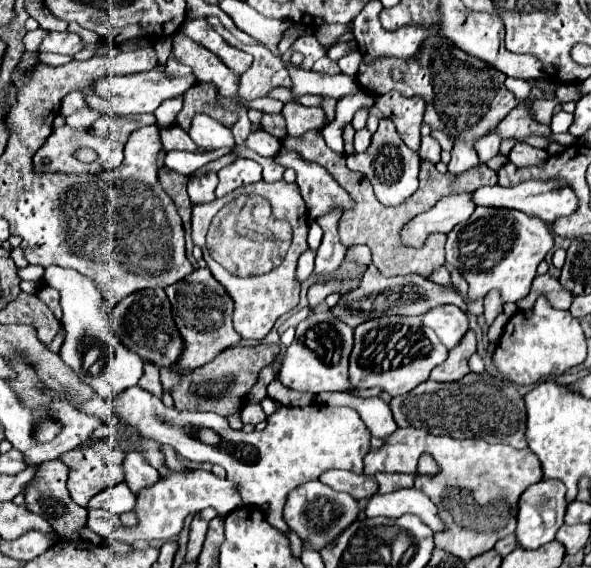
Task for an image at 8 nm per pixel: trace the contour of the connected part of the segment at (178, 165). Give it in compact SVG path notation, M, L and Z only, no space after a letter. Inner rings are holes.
M168 151L166 153L166 167L180 173L180 175L192 175L198 167L206 165L208 161L212 161L216 157L218 155L214 155L214 153L200 155L200 153L186 153L186 151Z

